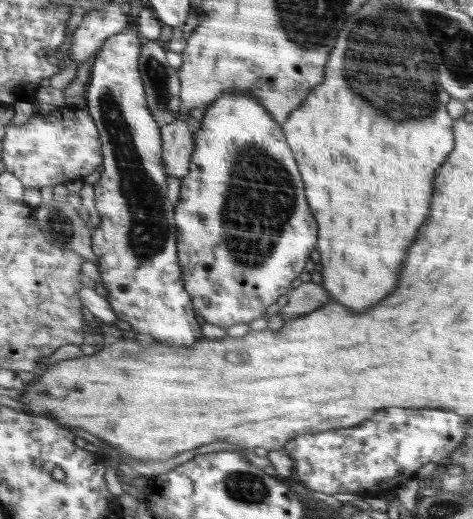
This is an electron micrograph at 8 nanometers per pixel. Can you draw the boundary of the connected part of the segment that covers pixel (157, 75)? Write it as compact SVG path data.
M145 41L138 58L145 103L160 129L174 122L181 103L181 82L176 70L168 64L166 52L156 41Z

